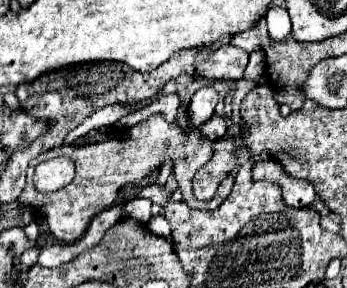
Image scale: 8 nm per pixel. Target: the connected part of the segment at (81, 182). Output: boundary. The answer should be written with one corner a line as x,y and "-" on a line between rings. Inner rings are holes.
162,114
148,116
140,124
128,128
128,132
136,132
136,138
126,134
126,136
120,136
120,138
112,138
112,140
106,140
106,142
92,144
92,146
82,146
82,148
60,146
60,148
52,148
48,152
40,154
28,166
28,184
26,184
26,188
20,196
20,204
34,206
36,210
40,210
48,220
50,232
60,242
74,242
84,234
90,220
98,212
102,212
104,208
112,206
118,200
118,192
124,186
138,184
142,178
150,176
154,170
158,170
166,162
172,162
172,172
174,172
174,178
178,182
178,190
182,192
184,202
190,208
216,210
228,198
228,194
232,190
232,184
234,184
232,176
230,176
230,180
222,180
222,184
218,186
216,196
210,202
200,202
192,194
192,176
196,174
196,170
200,166
204,166
208,162
208,158
212,158
212,140
202,138
200,134
184,134
176,124
168,124
-
56,156
68,156
76,166
76,176
68,186
60,188
58,192
42,194
32,184
34,168
42,160
52,160

